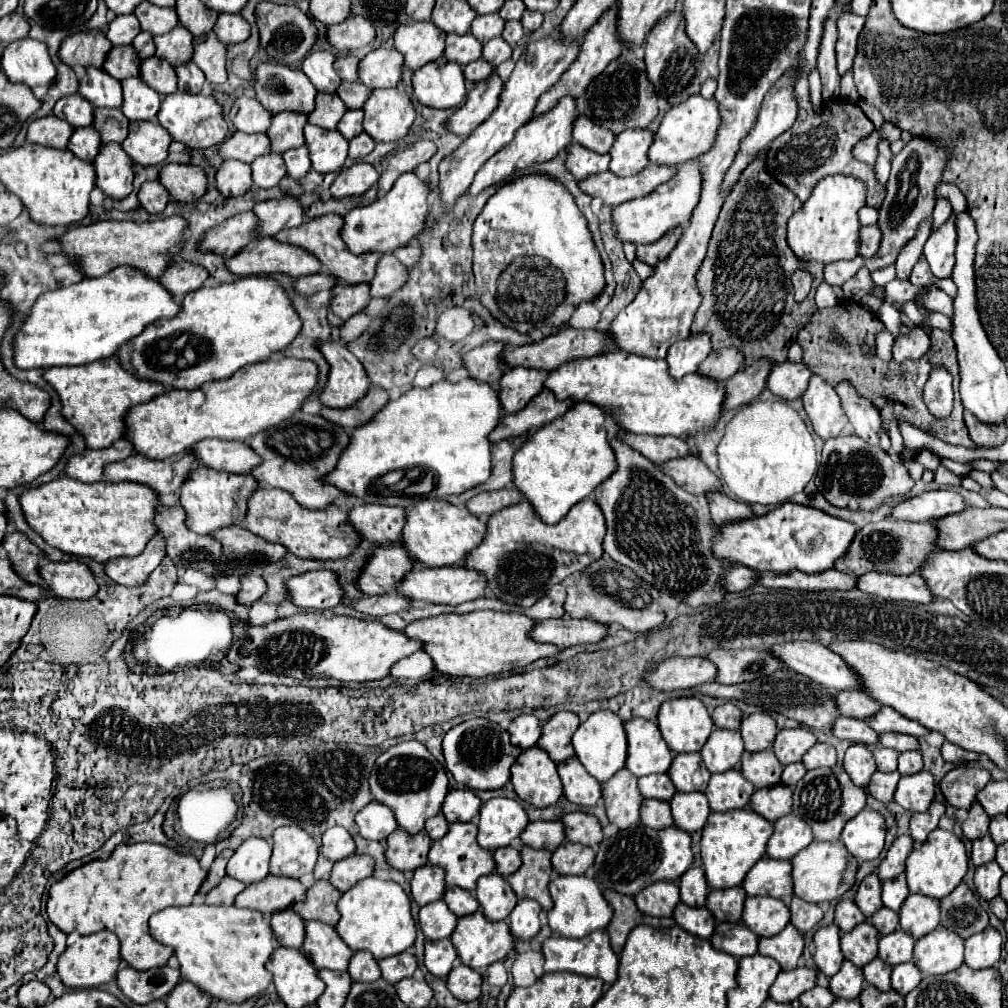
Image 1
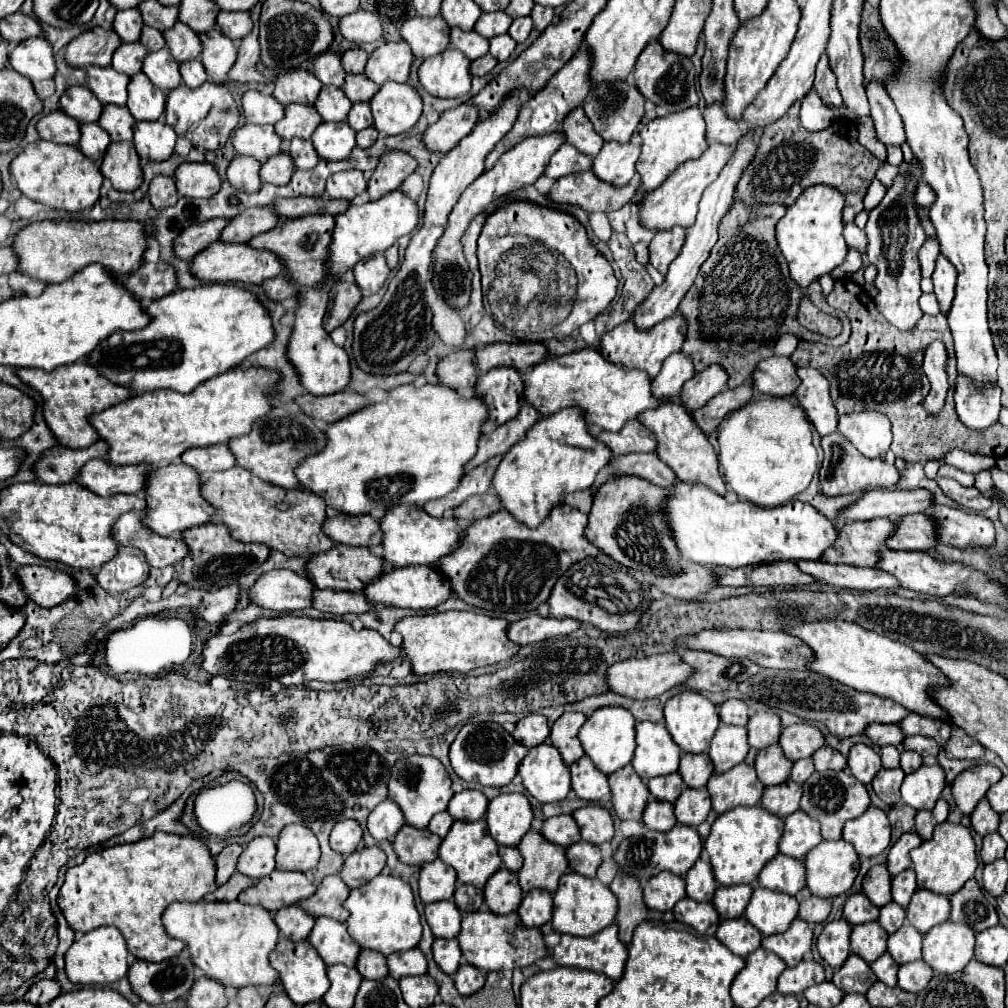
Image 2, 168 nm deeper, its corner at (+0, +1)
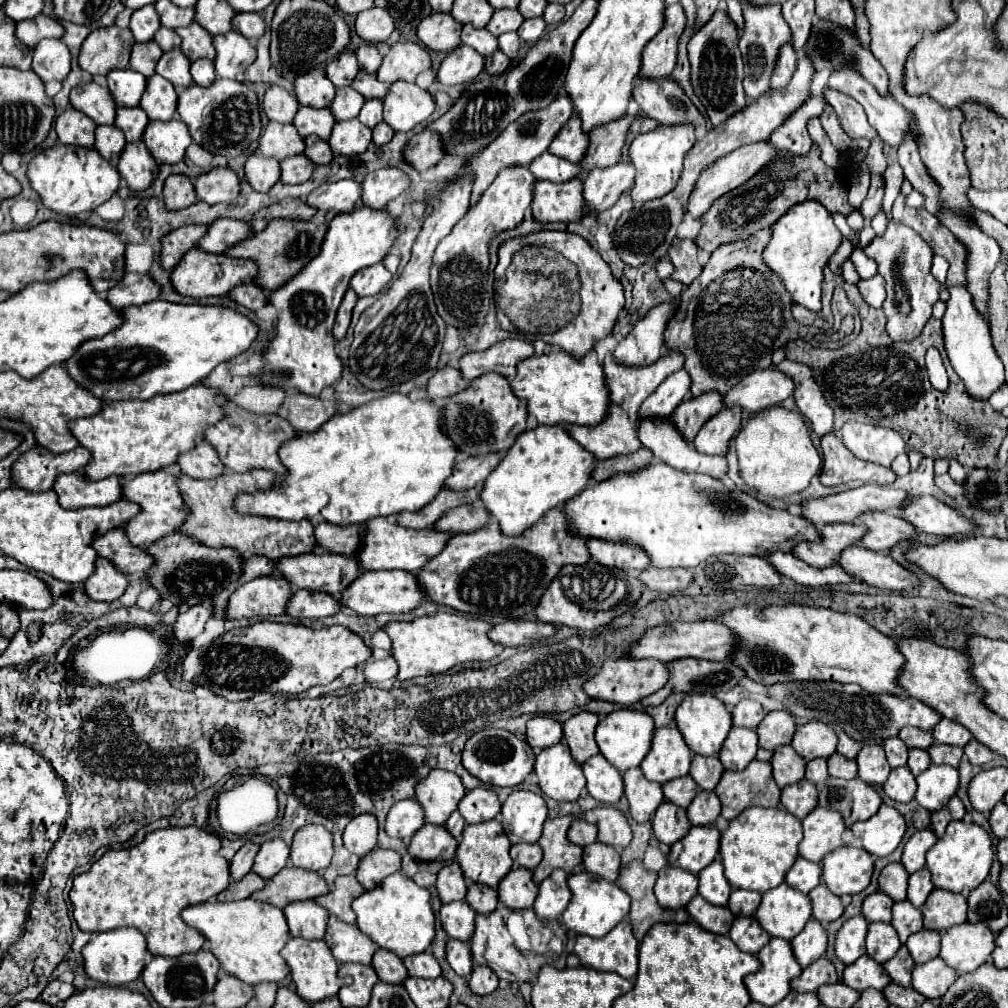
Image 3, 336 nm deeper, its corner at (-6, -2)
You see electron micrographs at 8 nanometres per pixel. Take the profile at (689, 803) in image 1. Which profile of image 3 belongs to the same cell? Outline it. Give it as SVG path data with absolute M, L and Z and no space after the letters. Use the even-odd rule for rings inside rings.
M699 792L687 808L687 818L693 826L709 826L721 814L721 804L715 792Z

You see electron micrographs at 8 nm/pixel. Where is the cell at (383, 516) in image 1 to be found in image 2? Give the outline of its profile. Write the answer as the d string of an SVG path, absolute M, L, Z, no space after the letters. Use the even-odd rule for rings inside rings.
M371 515L363 517L327 517L323 525L323 533L331 537L335 543L351 545L351 547L375 547L379 545L379 521Z

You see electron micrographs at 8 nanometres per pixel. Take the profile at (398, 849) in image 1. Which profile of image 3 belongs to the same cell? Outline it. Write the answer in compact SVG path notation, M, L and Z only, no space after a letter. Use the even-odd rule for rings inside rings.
M425 824L413 834L407 852L421 862L433 862L433 860L449 862L455 858L455 848L457 848L455 838L443 826Z

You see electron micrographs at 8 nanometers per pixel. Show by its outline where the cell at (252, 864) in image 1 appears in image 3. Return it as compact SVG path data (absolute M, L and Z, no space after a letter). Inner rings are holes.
M281 838L267 840L261 844L261 848L255 856L253 872L257 872L263 880L269 880L281 868L287 866L287 860L289 860L289 846Z

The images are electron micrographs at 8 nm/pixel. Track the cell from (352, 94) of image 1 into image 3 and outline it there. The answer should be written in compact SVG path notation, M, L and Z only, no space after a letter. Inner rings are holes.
M359 70L359 74L353 80L353 88L369 100L369 98L383 98L389 90L389 84L379 82L375 74L367 74L365 70Z

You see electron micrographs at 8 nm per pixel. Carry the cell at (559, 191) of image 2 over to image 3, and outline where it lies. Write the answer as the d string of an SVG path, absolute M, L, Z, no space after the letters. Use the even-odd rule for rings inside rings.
M573 178L563 184L537 182L533 192L533 218L539 222L581 220L581 180Z

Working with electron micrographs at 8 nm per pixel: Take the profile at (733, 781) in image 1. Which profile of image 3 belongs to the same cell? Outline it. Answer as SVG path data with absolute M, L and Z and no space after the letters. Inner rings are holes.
M753 760L745 770L723 772L715 794L721 800L725 820L737 818L749 806L775 808L779 804L779 788L771 776L771 764Z

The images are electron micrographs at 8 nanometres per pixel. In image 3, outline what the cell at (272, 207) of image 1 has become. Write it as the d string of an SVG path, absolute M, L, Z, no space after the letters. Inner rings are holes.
M221 218L215 220L209 226L209 232L199 240L197 248L203 248L205 252L223 254L233 244L239 244L245 240L245 236L251 236L251 224L247 220L233 220L233 218Z

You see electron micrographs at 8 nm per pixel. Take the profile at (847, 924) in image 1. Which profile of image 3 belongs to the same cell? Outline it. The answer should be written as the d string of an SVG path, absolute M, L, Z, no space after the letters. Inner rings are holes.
M873 892L865 898L861 906L861 914L867 922L891 922L891 906L893 900L883 892Z

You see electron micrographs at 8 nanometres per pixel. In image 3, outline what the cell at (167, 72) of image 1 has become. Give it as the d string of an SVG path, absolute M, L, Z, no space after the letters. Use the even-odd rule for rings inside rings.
M175 48L175 50L169 50L161 56L155 72L161 74L163 78L167 78L177 90L183 90L193 84L193 78L189 74L189 66L191 66L191 62L187 60L187 56L179 48Z

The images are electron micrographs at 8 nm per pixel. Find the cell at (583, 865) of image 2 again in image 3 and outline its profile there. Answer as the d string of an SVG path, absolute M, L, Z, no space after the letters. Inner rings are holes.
M595 842L583 848L583 868L589 874L601 876L603 880L615 882L617 878L617 850L613 846Z

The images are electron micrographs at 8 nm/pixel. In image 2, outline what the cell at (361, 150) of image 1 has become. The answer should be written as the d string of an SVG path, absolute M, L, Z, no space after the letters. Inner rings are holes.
M367 127L367 129L363 129L363 131L359 131L357 133L357 145L359 147L371 147L373 143L375 143L375 139L377 139L377 129L375 127Z

